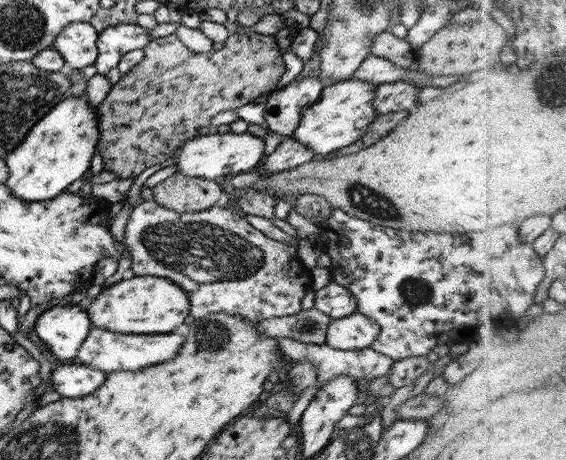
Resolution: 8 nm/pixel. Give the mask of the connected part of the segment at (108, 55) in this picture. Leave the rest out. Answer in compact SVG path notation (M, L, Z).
M118 24L102 29L98 33L98 56L94 61L96 73L104 76L110 86L118 80L117 62L127 52L144 49L150 42L149 32L138 25Z

